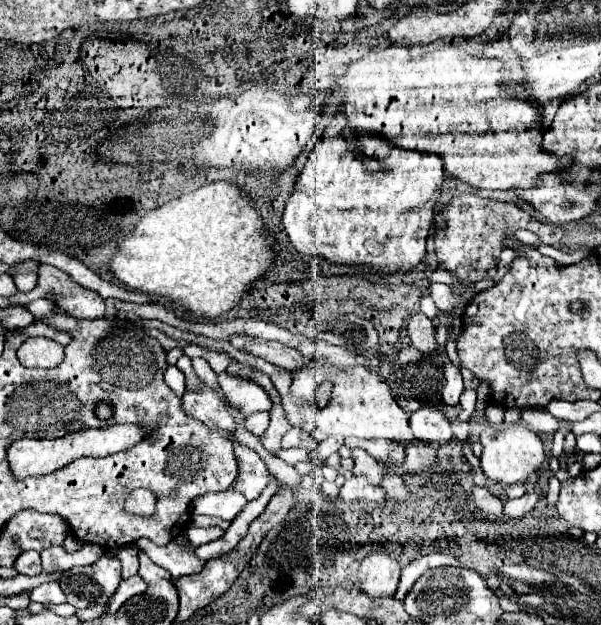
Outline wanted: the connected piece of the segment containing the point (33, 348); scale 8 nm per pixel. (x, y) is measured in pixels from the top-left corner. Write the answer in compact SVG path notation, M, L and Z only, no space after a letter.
M29 338L17 350L17 358L27 368L53 368L63 360L63 346L49 338Z

